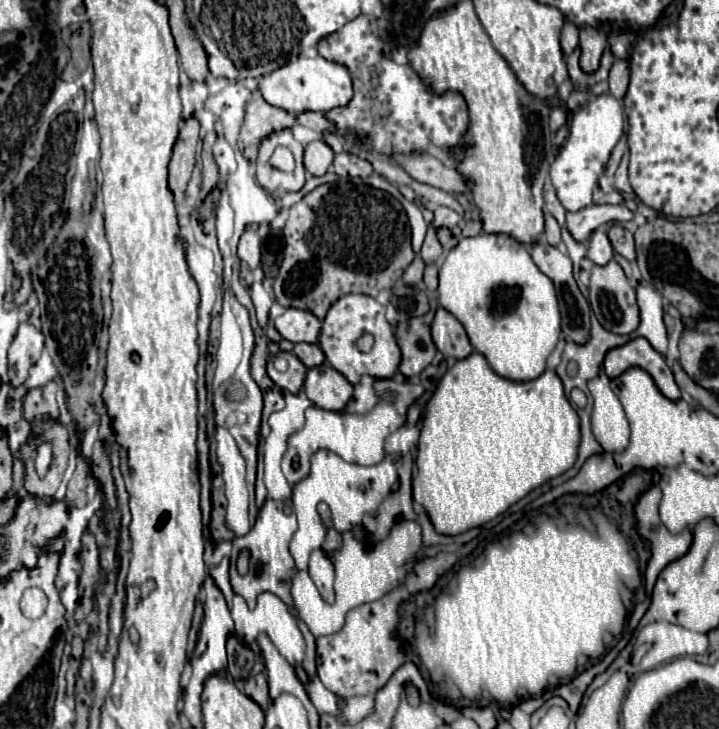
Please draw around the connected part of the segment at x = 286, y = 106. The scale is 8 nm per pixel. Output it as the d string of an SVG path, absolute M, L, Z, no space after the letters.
M298 57L296 61L290 61L288 65L280 67L278 71L266 75L260 79L260 93L264 99L288 113L306 113L306 111L330 111L334 107L346 107L350 99L354 97L352 89L352 79L350 73L346 71L346 65L326 61L324 57Z

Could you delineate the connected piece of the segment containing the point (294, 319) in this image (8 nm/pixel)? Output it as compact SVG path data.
M286 309L286 313L274 323L278 333L292 343L316 343L318 331L322 327L322 323L312 313L300 309Z

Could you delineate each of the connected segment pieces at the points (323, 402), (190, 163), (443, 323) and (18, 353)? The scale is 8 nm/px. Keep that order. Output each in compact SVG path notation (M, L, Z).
M324 363L306 373L304 393L320 409L344 411L354 395L354 387L344 375L340 375L338 371L334 371L334 367Z
M188 119L180 129L180 137L170 161L168 181L170 181L170 189L174 193L176 203L184 203L186 199L186 185L196 165L196 147L198 147L198 121Z
M446 309L436 311L436 317L432 321L432 339L444 357L460 361L472 353L472 345L462 323Z
M30 321L20 323L18 333L12 341L12 347L8 351L10 359L10 381L12 385L22 385L28 377L28 369L38 361L40 353L44 349L42 331L36 329Z

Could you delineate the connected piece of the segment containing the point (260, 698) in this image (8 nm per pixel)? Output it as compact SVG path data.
M258 675L258 677L250 677L244 681L244 693L254 699L260 709L268 709L268 703L270 703L270 697L268 697L268 685L266 685L266 677L264 675Z

